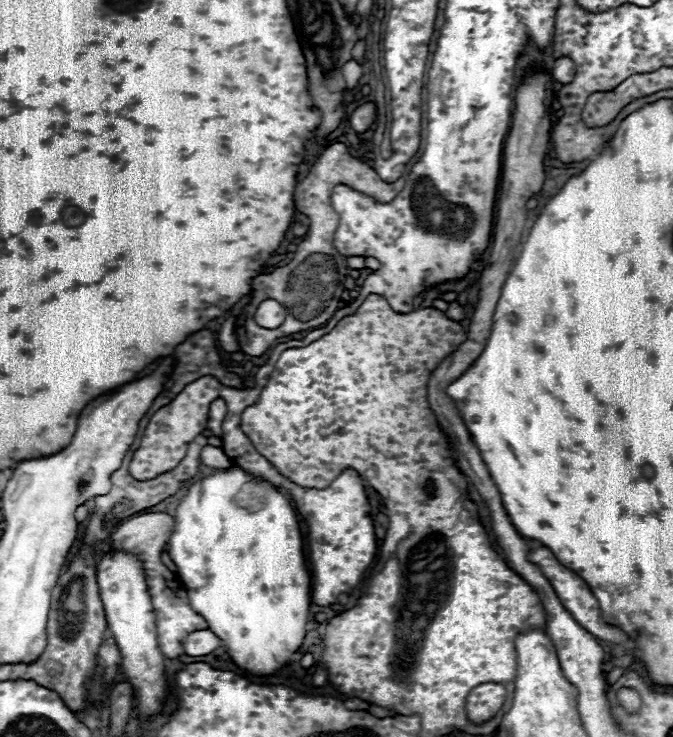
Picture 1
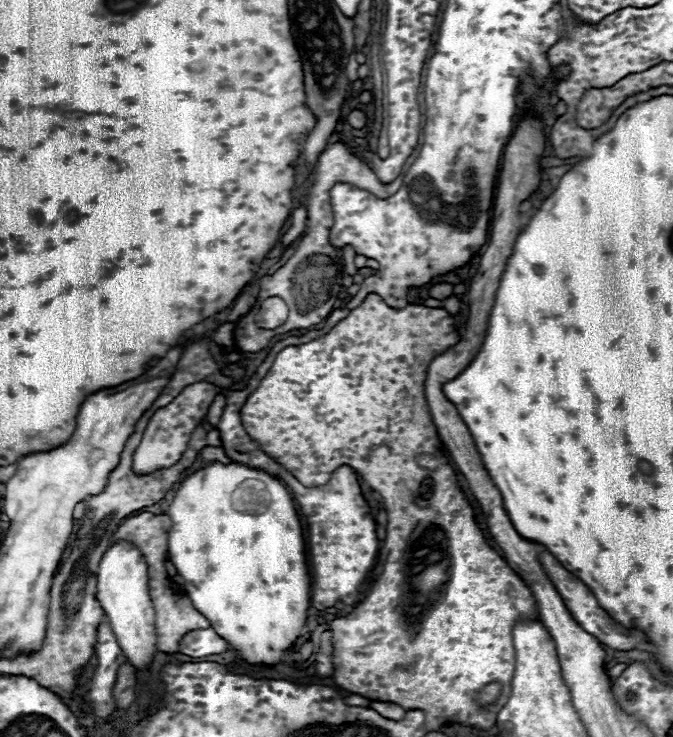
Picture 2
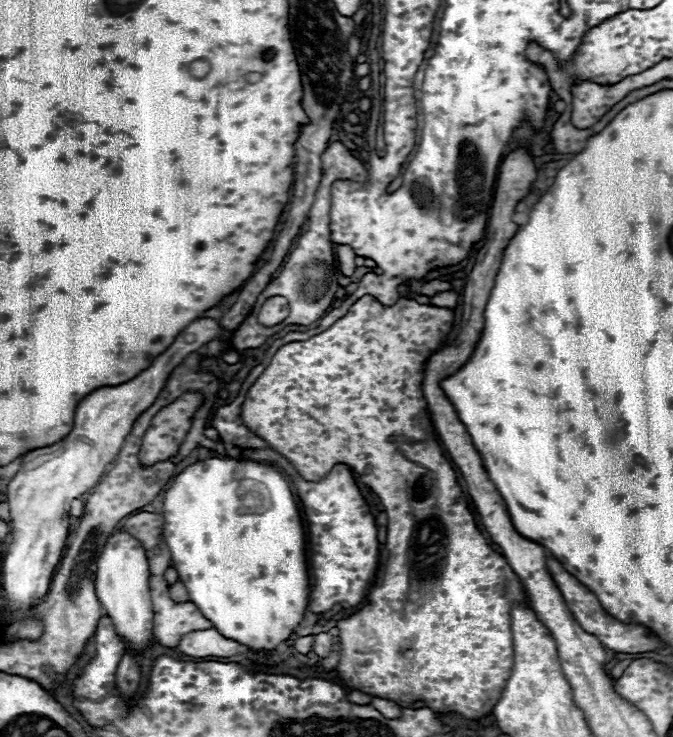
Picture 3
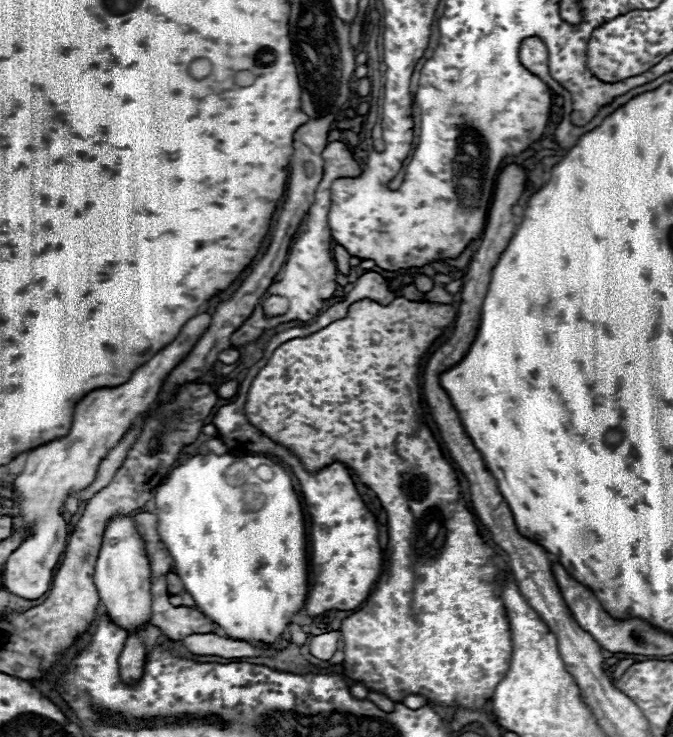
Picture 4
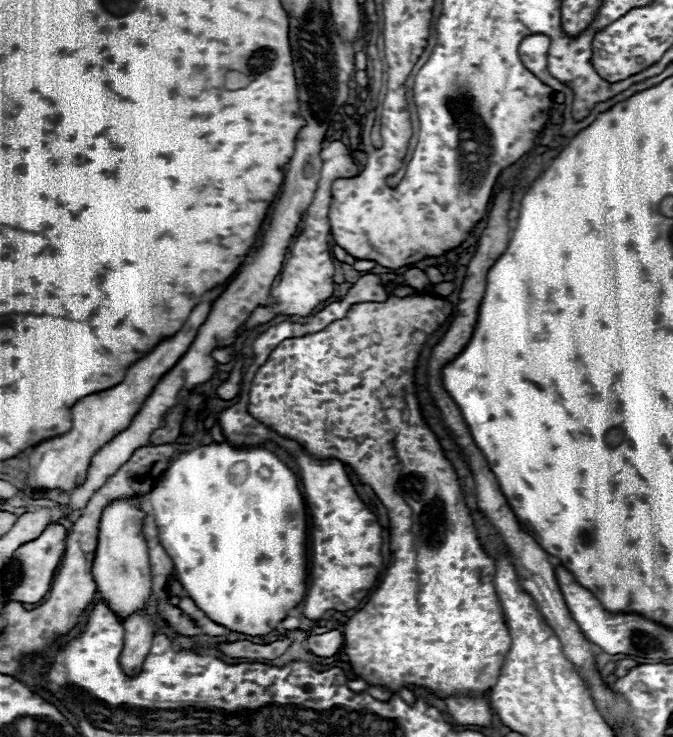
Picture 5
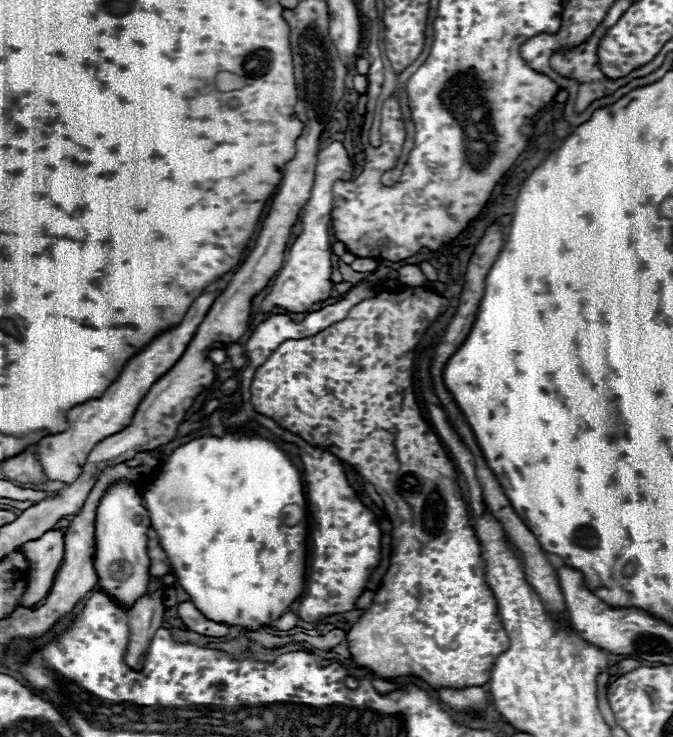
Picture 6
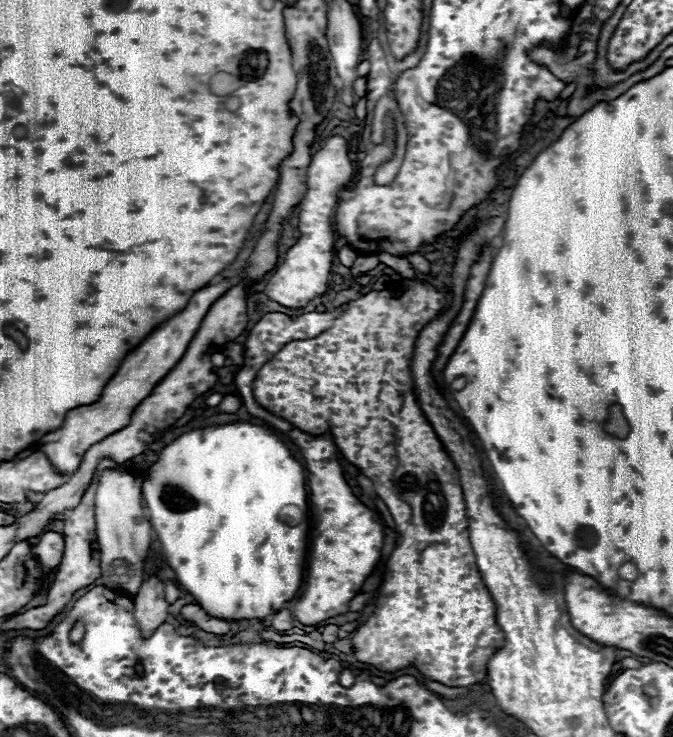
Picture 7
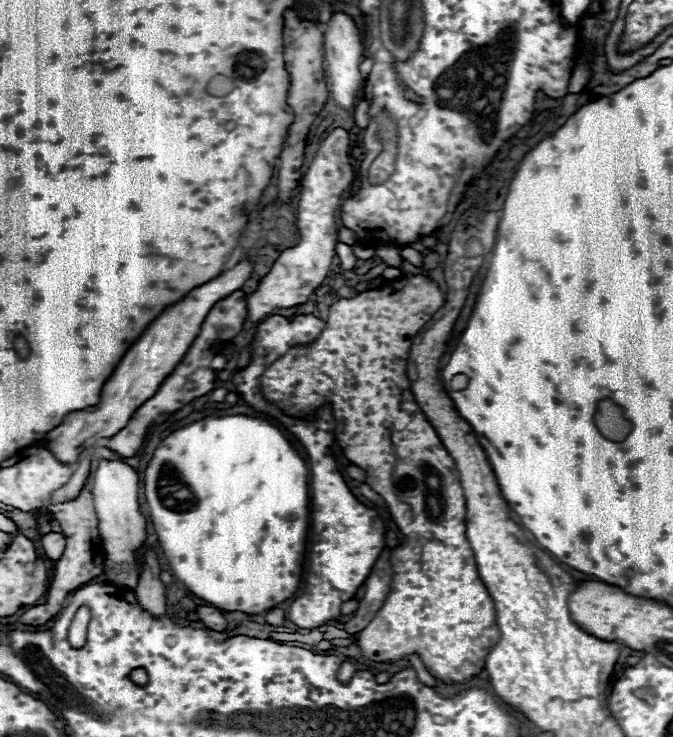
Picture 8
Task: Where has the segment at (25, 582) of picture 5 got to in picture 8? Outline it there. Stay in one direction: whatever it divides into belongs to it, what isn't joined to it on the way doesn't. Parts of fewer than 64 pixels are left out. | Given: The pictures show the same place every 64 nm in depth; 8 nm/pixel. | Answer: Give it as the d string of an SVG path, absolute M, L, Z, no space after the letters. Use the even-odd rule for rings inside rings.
M46 534L42 538L42 550L50 560L58 560L66 548L64 534Z

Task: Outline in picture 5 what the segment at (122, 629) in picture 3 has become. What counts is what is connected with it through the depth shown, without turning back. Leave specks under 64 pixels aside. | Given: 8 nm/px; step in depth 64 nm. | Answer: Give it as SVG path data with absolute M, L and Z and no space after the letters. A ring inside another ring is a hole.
M114 500L110 502L100 518L100 534L98 534L98 550L92 566L92 574L98 586L98 596L108 602L108 606L120 616L142 610L150 598L150 562L148 562L148 546L142 532L144 518L148 514L138 508L132 500Z

